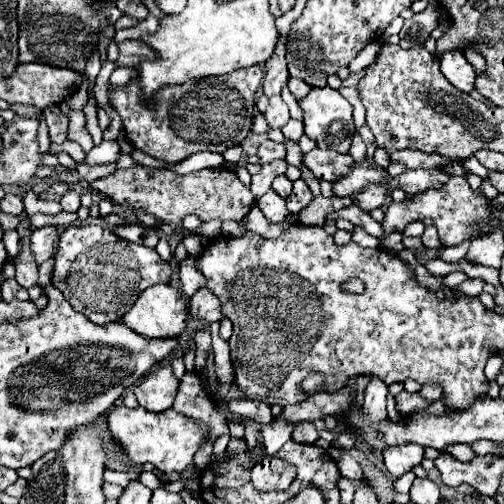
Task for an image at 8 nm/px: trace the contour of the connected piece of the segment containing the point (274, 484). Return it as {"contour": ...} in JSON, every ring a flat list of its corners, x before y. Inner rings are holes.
{"contour":[[265,456,265,460,261,460,251,470,251,480,255,488,259,488,261,492,283,492,291,486,295,478,297,478,295,466,275,456]]}

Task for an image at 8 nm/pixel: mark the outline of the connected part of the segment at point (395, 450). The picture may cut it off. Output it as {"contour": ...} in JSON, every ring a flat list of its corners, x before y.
{"contour":[[399,444,399,446,387,446,383,448,383,458,387,470,399,478,413,466,421,464,423,460,423,446,419,444]]}

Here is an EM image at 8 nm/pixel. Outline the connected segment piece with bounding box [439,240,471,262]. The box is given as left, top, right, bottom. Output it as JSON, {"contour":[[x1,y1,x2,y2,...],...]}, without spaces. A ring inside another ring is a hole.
{"contour":[[463,240,463,242,457,244,457,246,443,248,443,252,439,254,439,258,445,260,445,262,457,262,457,260,465,258,465,254,467,254,467,250,469,250,469,244,471,244,471,240]]}

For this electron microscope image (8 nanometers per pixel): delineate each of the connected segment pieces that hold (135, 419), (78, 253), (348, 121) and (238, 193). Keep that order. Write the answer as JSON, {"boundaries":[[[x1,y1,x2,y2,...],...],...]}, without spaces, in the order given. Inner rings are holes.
{"boundaries":[[[115,406,105,414,107,428,113,436,113,440,123,448,123,454,127,456,129,462,133,464,153,464,165,474,179,472,183,474,191,462,193,454,197,452,199,444,205,440,207,432,199,428,193,420,187,420,187,416,179,416,173,408,151,414,143,406,137,408,127,408,127,406]],[[70,225,59,234,51,282,61,290,73,310,85,314,99,326,121,320,145,288,153,284,169,284,169,280,171,266,159,258,155,248,121,240,103,226]],[[329,86,325,88,313,88,301,102,303,110,303,130,305,134,317,142,317,148,329,148,339,154,347,154,353,134,355,134,355,124,353,124,353,106,339,94,339,90,333,90]],[[135,166,129,170,115,170,111,176,91,182,91,188,95,192,105,194,113,204,121,206,121,210,127,214,137,210,157,216,159,220,165,222,161,230,167,228,167,232,171,232,175,226,181,226,181,220,187,214,195,214,203,222,213,218,243,220,255,202,249,188,237,178,237,174,225,168,205,168,181,176,175,170,167,168,157,170,147,166]]]}

